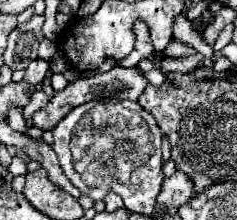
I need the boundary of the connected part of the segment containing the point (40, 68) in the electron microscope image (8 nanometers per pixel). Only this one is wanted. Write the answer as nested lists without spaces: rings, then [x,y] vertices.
[[[38,58],[38,60],[30,62],[30,66],[26,68],[26,76],[24,76],[24,80],[36,86],[36,84],[44,82],[44,76],[46,76],[46,72],[48,72],[48,62]]]

